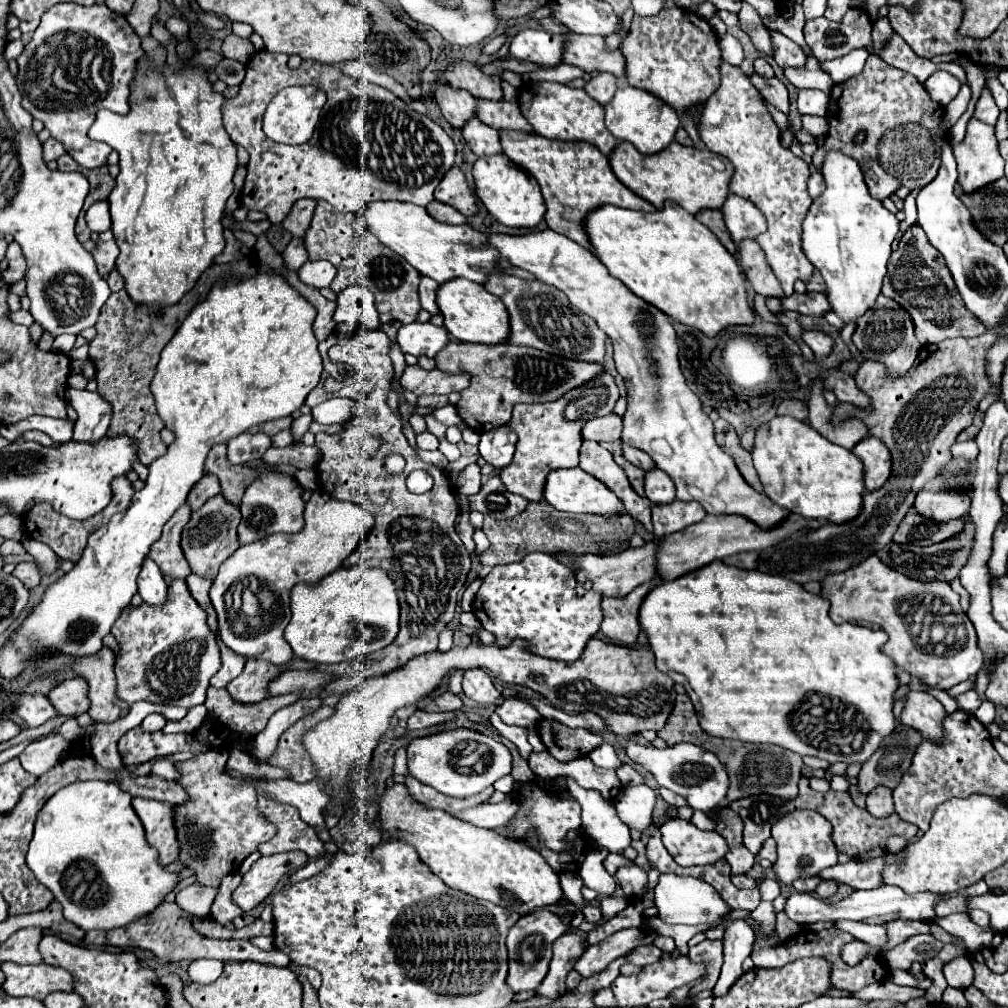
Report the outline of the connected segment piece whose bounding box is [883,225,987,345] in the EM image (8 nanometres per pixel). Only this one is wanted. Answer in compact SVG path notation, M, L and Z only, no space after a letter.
M911 225L903 233L897 251L891 253L889 271L883 279L883 295L895 299L911 315L915 337L921 345L941 343L949 337L977 337L987 331L987 327L963 307L963 299L959 299L959 291L955 291L955 281L951 279L951 271L947 271L943 255L931 247L919 225Z

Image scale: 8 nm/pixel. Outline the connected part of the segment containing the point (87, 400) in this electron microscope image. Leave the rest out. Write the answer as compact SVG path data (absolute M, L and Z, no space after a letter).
M67 389L65 393L71 407L77 411L73 439L77 441L97 441L101 439L111 421L111 405L97 393L87 389Z

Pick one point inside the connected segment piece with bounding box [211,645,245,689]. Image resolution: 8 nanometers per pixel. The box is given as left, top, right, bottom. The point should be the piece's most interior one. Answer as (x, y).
(233, 664)

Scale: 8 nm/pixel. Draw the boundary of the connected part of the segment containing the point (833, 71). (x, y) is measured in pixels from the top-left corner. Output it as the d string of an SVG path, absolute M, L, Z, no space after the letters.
M855 49L845 57L839 57L835 61L825 61L821 63L821 67L825 67L825 71L831 75L831 79L835 83L843 83L855 75L861 73L865 59L869 57L869 53L865 49Z

